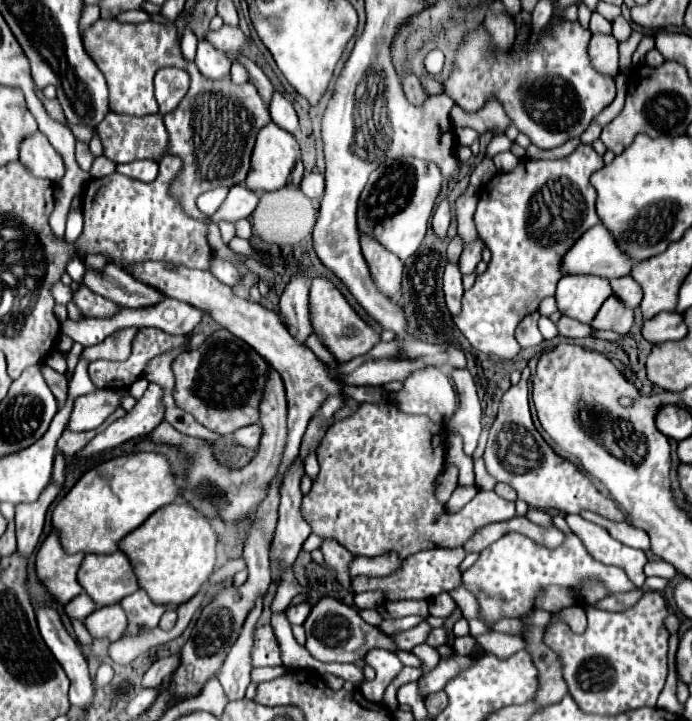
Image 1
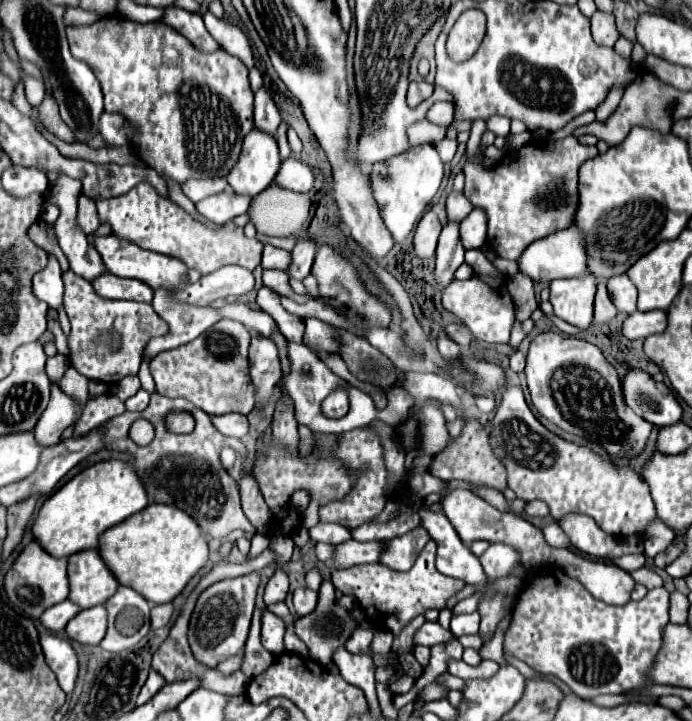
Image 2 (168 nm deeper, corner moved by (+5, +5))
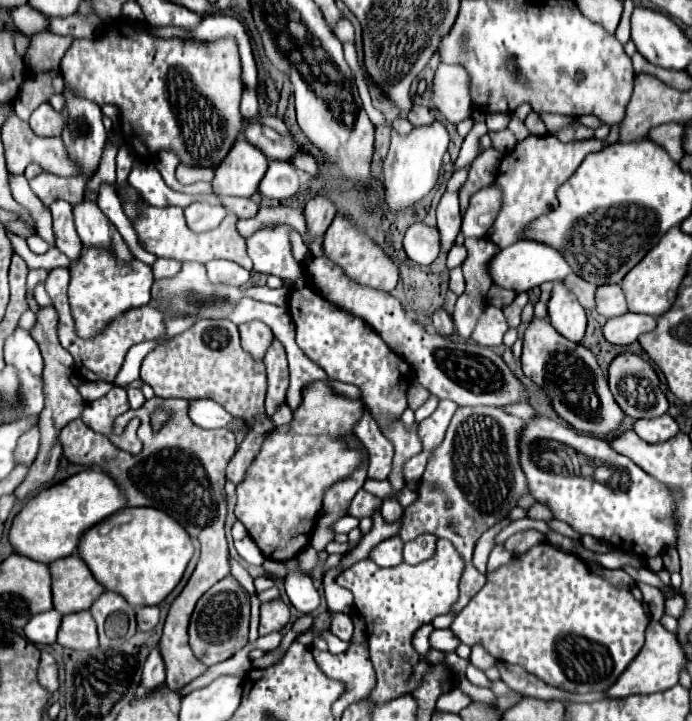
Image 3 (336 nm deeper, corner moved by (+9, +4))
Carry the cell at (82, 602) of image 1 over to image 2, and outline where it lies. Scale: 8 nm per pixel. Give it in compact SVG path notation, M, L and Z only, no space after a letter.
M64 600L64 602L48 608L48 610L40 616L40 622L42 622L42 626L44 626L46 630L58 634L58 632L62 632L62 630L66 628L68 620L74 618L78 612L80 612L80 608L78 608L74 602Z

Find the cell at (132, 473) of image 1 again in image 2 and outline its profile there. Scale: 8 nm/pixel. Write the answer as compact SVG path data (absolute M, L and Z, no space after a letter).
M118 460L98 462L68 480L42 504L32 524L32 536L48 554L56 558L72 556L96 548L104 530L130 518L144 506L148 506L148 496L144 494L144 486L140 478L136 478L132 466Z

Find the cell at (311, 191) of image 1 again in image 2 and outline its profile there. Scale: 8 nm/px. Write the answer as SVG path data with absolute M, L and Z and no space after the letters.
M288 156L286 160L282 160L282 166L274 178L274 184L294 192L308 192L314 184L314 174L298 158Z

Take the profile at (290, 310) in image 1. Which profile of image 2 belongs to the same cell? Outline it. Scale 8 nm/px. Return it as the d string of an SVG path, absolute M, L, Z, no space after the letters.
M300 240L292 252L292 266L288 270L288 274L292 278L298 278L302 280L304 276L310 274L310 268L312 268L312 262L314 262L314 256L316 256L316 250L318 250L318 244L316 240Z

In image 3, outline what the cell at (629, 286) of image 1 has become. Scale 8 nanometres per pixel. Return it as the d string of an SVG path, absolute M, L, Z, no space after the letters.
M600 285L596 291L596 311L608 319L628 313L622 287L620 285Z

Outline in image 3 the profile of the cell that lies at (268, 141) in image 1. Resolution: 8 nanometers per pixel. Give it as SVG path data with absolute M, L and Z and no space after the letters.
M240 137L226 159L216 167L212 187L218 195L252 197L268 169L264 153Z

